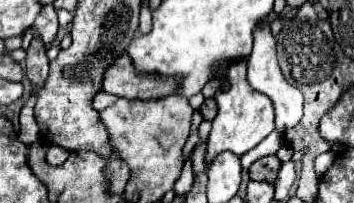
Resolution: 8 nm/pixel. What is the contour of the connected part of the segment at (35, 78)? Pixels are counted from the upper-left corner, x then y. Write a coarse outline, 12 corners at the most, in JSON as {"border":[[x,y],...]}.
{"border":[[42,39],[26,49],[26,75],[34,85],[48,77],[48,57]]}

